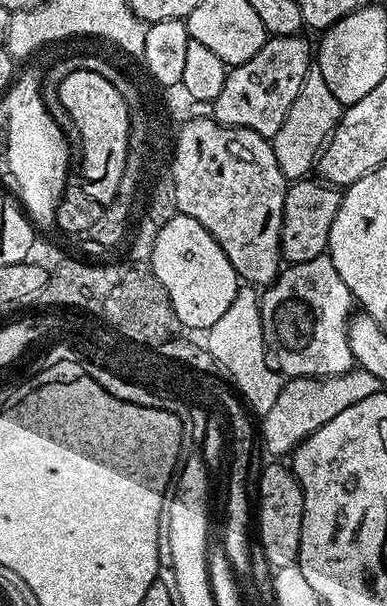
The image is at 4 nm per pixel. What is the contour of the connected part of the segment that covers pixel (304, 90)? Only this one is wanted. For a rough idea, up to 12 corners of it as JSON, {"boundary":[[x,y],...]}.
{"boundary":[[308,70],[270,139],[284,178],[312,173],[343,115],[325,76]]}

